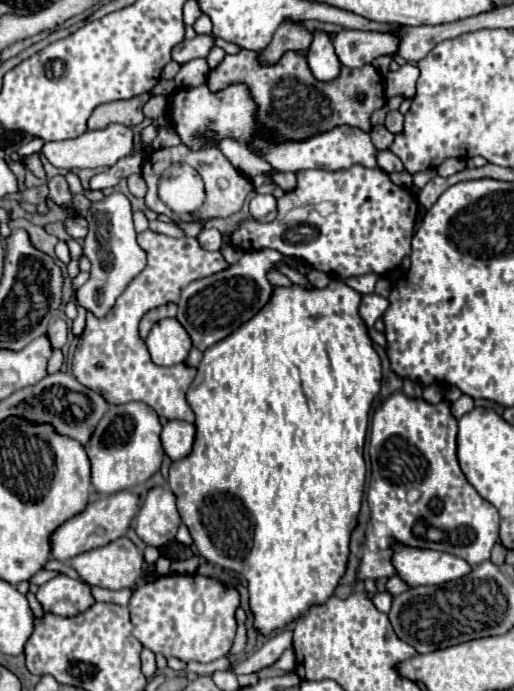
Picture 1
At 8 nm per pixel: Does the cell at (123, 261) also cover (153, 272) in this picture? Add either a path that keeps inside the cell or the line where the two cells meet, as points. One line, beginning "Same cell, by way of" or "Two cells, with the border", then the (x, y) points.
Two cells, with the border (107, 314), (115, 305), (116, 299), (123, 293), (127, 284), (146, 266), (147, 255), (137, 242), (137, 233)

